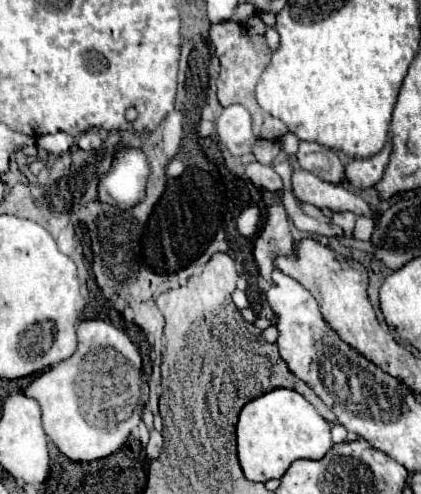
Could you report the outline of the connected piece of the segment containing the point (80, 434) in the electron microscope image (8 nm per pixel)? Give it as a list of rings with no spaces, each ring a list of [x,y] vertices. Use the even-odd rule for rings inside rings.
[[[83,320],[77,326],[77,338],[79,346],[77,352],[59,362],[57,366],[49,368],[41,376],[37,376],[25,394],[29,398],[35,398],[43,412],[43,430],[53,440],[53,444],[73,462],[93,462],[107,458],[115,452],[119,452],[129,436],[135,432],[135,428],[141,422],[143,414],[143,402],[141,402],[141,384],[143,384],[143,360],[135,344],[129,340],[129,336],[115,328],[113,324],[107,324],[103,320]],[[113,348],[117,352],[117,404],[113,406],[113,420],[97,422],[97,426],[89,424],[79,410],[77,394],[75,394],[75,378],[79,374],[79,364],[83,358],[95,350]]]

